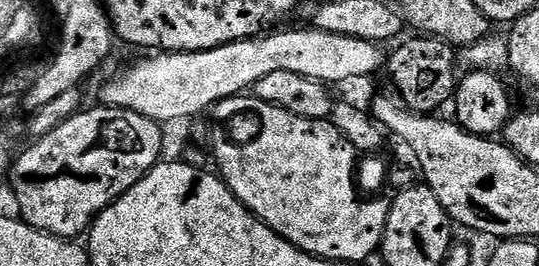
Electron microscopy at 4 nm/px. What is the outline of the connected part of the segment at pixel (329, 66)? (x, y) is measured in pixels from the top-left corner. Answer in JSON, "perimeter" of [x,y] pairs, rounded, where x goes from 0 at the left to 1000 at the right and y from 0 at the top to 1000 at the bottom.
{"perimeter":[[[575,94],[555,117],[516,113],[523,109],[384,192],[280,203],[280,222],[245,241],[206,312],[193,316],[187,383],[199,402],[250,417],[299,470],[327,440],[371,440],[390,398],[391,414],[416,372],[462,346],[471,312],[482,305],[482,289],[497,289],[497,274],[557,274],[557,289],[584,297],[588,312],[622,320],[647,297],[679,297],[707,252],[711,263],[720,222],[718,195],[690,154],[586,117]]]}

